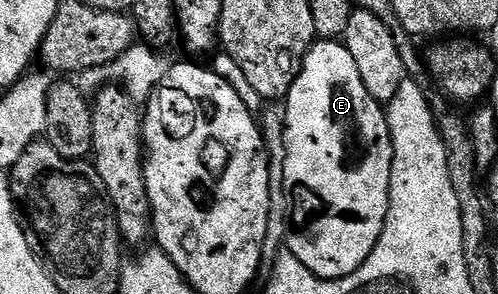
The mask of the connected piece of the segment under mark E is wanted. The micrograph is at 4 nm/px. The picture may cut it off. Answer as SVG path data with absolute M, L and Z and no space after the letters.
M317 40L309 47L305 55L305 62L297 73L293 87L289 89L289 97L284 99L283 113L285 115L285 152L286 160L283 164L283 191L287 200L286 238L285 246L288 253L299 259L315 278L346 278L361 267L371 256L379 236L383 232L383 224L387 220L389 211L389 189L391 188L391 168L393 167L393 138L389 134L389 125L385 119L382 103L377 102L367 92L362 77L359 76L358 65L347 47L337 40Z

